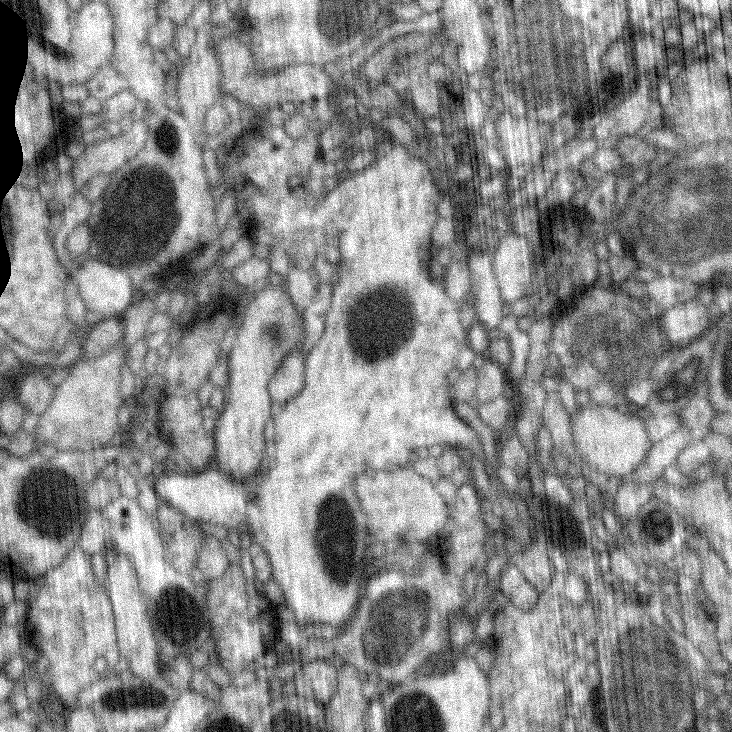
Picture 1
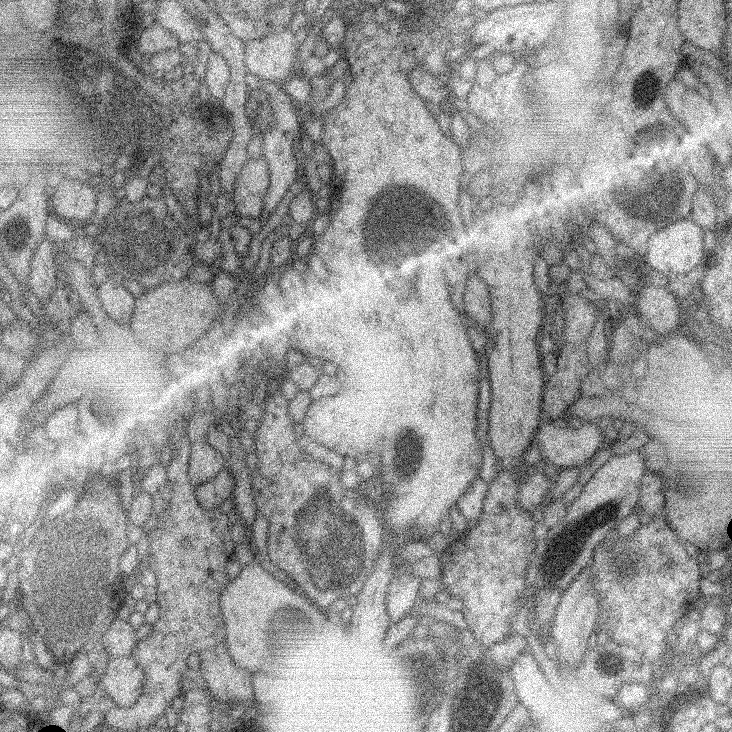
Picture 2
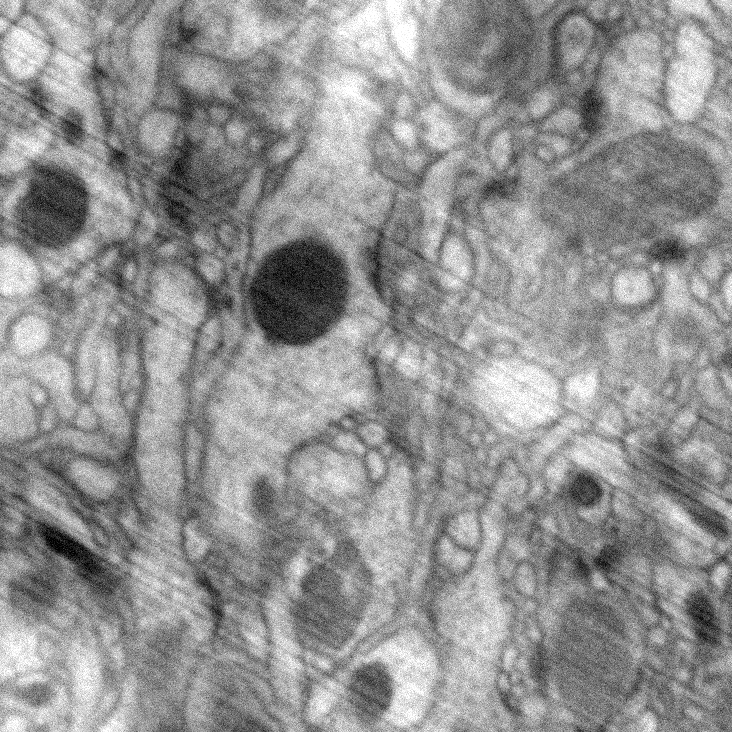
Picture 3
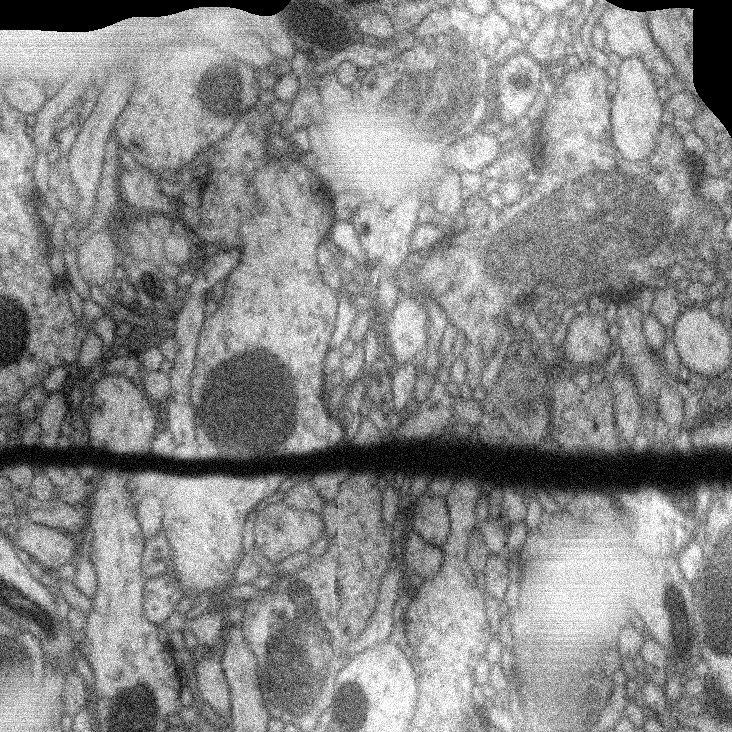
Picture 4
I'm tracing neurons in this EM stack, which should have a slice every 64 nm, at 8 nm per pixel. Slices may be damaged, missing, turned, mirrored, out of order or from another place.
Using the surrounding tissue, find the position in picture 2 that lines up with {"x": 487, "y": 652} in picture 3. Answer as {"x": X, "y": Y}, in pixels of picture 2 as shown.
{"x": 171, "y": 584}

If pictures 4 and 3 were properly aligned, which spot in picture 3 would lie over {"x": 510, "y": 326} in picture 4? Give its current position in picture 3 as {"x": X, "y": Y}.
{"x": 556, "y": 270}

